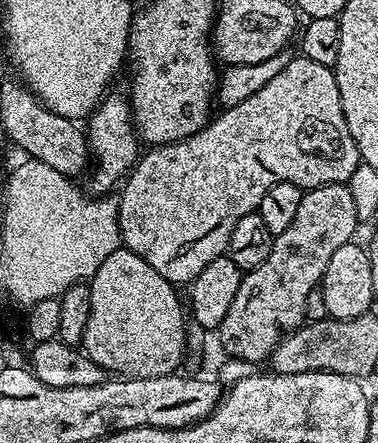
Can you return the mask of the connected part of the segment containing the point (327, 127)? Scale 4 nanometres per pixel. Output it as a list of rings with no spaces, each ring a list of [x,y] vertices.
[[[294,56],[290,60],[290,64],[286,64],[286,68],[282,68],[282,72],[278,72],[278,76],[274,76],[274,80],[270,80],[270,84],[258,88],[258,92],[254,92],[254,96],[242,100],[242,104],[234,104],[221,109],[201,130],[194,132],[194,136],[171,142],[165,146],[154,146],[147,152],[141,153],[136,165],[123,179],[122,189],[118,194],[118,238],[123,249],[142,256],[142,260],[146,260],[146,264],[150,264],[150,268],[154,268],[154,272],[158,272],[158,276],[162,276],[167,282],[191,284],[198,276],[198,272],[202,272],[202,268],[206,268],[208,263],[207,257],[196,258],[196,242],[200,242],[202,249],[212,250],[208,252],[219,251],[216,250],[219,246],[220,249],[227,247],[234,224],[238,224],[238,220],[242,220],[242,216],[253,213],[254,208],[259,207],[262,196],[266,196],[266,192],[271,186],[279,182],[289,182],[301,188],[325,186],[335,182],[347,183],[360,163],[360,153],[354,144],[354,136],[350,136],[350,128],[346,124],[346,116],[342,112],[342,100],[338,92],[335,69],[326,64],[318,64],[318,60]]]

